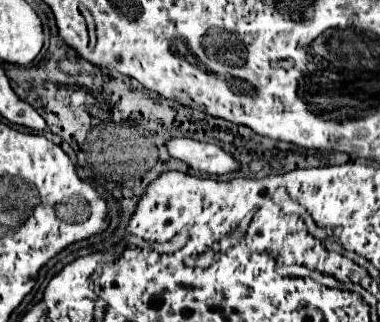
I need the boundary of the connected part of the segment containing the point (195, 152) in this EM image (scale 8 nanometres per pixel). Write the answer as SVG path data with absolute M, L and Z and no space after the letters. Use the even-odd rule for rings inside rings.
M172 138L166 142L166 148L174 158L186 162L196 172L204 172L210 176L236 172L240 168L240 162L232 154L214 144L196 142L190 138Z

